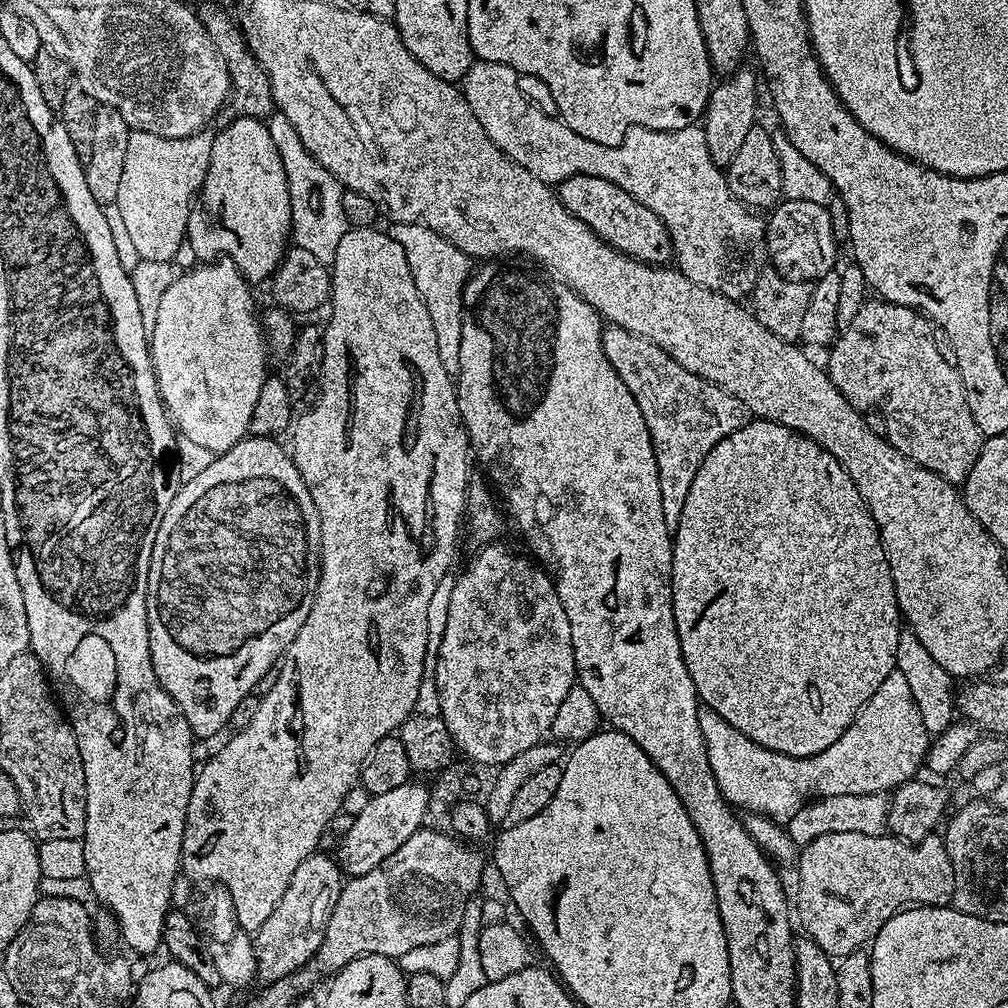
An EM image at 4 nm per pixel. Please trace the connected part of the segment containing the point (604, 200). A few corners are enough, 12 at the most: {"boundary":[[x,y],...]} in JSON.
{"boundary":[[574,174],[556,196],[598,238],[667,265],[658,214],[622,186]]}

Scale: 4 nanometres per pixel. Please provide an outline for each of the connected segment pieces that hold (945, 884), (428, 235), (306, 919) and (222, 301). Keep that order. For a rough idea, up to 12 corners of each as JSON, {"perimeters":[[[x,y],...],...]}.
{"perimeters":[[[823,834],[799,849],[794,912],[833,958],[894,914],[948,906],[936,834]],[[400,224],[414,286],[459,373],[473,261],[434,230]],[[313,852],[251,937],[264,982],[305,967],[340,897]],[[177,275],[150,339],[179,434],[249,435],[270,372],[253,285]]]}

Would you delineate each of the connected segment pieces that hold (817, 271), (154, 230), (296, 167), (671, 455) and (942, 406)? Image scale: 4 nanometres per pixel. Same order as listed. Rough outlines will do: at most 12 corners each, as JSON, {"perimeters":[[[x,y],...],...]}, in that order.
{"perimeters":[[[783,199],[767,217],[771,265],[815,282],[833,271],[829,207]],[[133,131],[115,204],[140,259],[174,260],[213,135]],[[290,118],[266,123],[290,186],[291,239],[331,265],[345,189]],[[605,327],[650,430],[674,530],[698,466],[748,407],[666,350]],[[871,299],[828,376],[903,456],[963,485],[986,437],[948,335]]]}

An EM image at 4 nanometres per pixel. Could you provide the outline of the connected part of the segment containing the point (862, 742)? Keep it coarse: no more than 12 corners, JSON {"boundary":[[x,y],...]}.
{"boundary":[[886,674],[822,754],[766,750],[706,707],[728,803],[783,825],[817,797],[891,793],[930,743]]}

